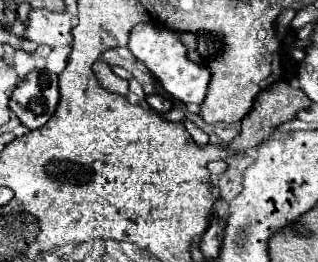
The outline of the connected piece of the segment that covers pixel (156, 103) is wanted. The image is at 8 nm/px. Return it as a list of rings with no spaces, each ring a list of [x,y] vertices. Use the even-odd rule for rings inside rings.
[[[148,95],[146,101],[148,101],[148,105],[150,105],[154,111],[158,111],[158,113],[170,113],[170,111],[174,109],[174,103],[172,103],[170,99],[162,97],[162,95]]]

